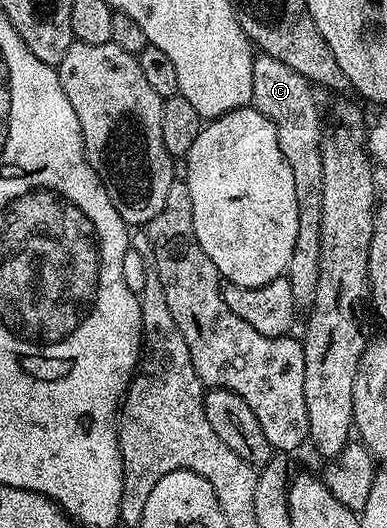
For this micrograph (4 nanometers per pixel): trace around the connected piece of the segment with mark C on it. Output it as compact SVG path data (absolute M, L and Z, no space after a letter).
M257 56L252 63L251 104L278 131L278 145L286 163L290 163L290 172L294 175L294 195L298 195L298 239L294 239L294 255L290 255L287 278L294 291L297 306L311 306L314 291L318 283L318 259L322 251L322 155L320 143L320 109L316 106L314 86L307 81L294 67L286 67L273 57Z

